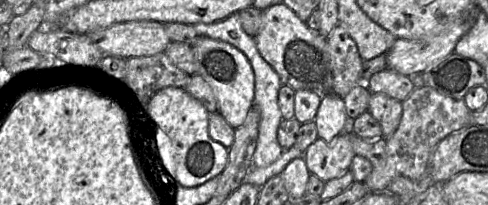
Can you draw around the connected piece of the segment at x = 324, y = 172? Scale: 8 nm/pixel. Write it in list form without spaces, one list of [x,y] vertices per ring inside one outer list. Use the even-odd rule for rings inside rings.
[[[342,132],[331,141],[317,138],[303,158],[310,174],[326,183],[348,172],[355,155],[349,134]]]

